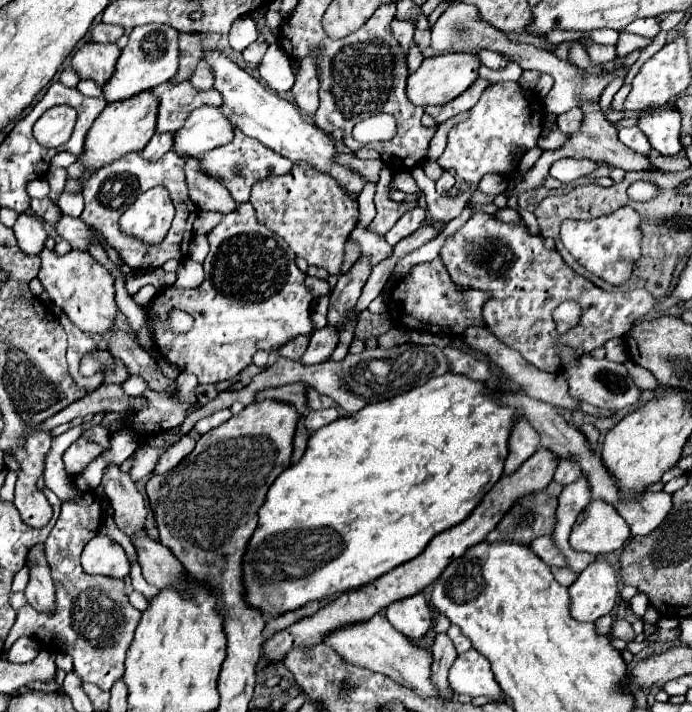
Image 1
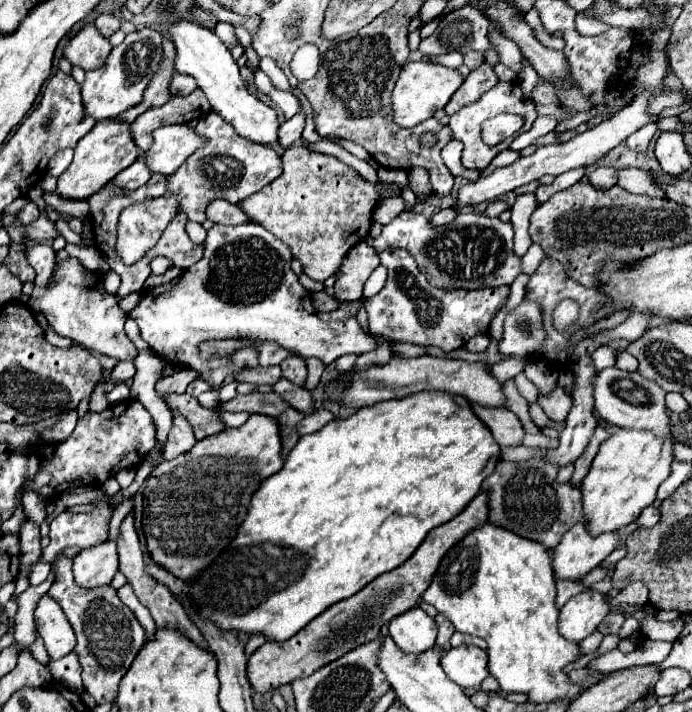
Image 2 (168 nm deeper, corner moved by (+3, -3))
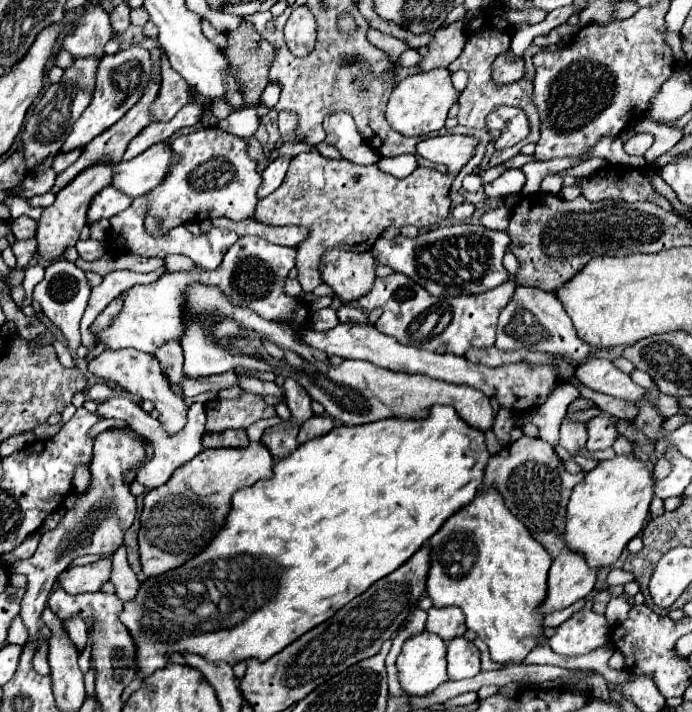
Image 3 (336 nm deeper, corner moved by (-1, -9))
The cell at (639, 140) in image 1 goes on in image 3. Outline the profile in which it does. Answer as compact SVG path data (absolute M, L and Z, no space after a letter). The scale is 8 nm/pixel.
M636 134L634 138L630 138L626 144L624 144L624 150L632 156L644 156L644 152L652 146L654 142L654 136L652 134Z

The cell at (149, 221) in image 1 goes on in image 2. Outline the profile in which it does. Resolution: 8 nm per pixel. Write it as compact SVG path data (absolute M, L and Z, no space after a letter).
M210 112L198 120L194 130L206 140L206 144L166 178L168 190L164 192L164 196L148 204L132 204L132 208L126 208L120 214L116 252L124 260L124 264L134 264L136 260L140 260L156 244L166 224L178 212L184 212L194 222L204 222L206 206L212 200L220 198L230 204L240 204L244 198L258 192L282 174L282 160L276 150L238 136L232 124L224 122L222 116Z

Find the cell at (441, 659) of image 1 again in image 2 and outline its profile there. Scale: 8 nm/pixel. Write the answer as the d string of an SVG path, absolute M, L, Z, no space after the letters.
M436 614L434 620L436 620L436 624L438 624L438 638L436 638L436 644L442 646L444 650L448 650L448 648L450 648L450 636L452 636L456 630L454 630L452 622L450 622L444 614Z

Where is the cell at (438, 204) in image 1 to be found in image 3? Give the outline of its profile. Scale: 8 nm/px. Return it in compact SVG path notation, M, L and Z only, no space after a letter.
M550 174L542 180L544 194L560 194L562 186L564 186L564 174Z

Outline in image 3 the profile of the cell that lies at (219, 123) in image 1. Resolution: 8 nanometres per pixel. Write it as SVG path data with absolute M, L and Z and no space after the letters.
M158 142L144 154L116 164L112 186L126 192L130 198L148 194L148 190L154 190L160 182L164 182L174 162L178 162L178 156L172 154L170 144Z

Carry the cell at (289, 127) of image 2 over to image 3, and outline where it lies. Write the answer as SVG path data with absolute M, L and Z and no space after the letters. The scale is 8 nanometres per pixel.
M280 156L280 158L272 160L272 162L266 166L266 170L262 172L262 176L264 176L264 186L258 190L258 198L268 196L270 192L274 192L274 190L282 184L284 174L286 174L286 170L288 170L288 164L290 164L290 158L288 158L288 156Z

